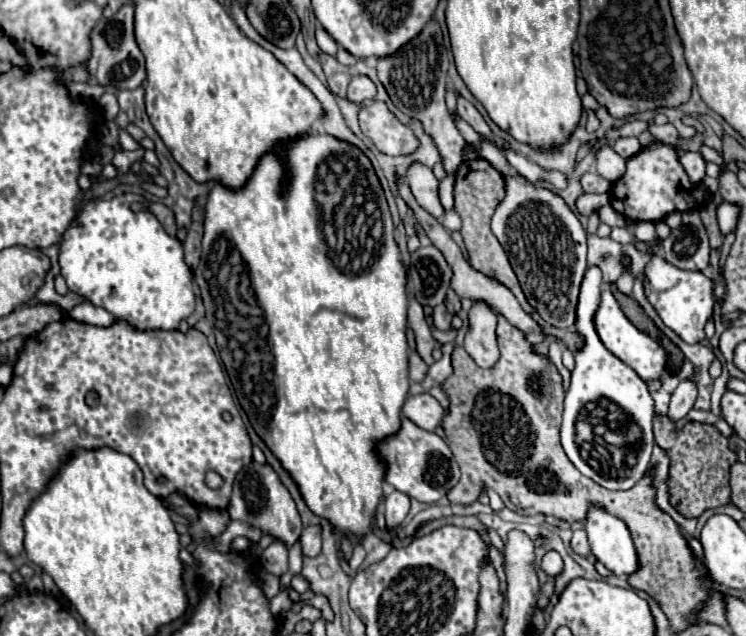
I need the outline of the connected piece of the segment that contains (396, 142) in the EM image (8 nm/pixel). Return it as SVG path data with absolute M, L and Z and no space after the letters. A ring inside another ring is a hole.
M373 101L361 109L359 125L363 135L385 155L409 155L417 149L417 139L411 129L399 123L381 101Z

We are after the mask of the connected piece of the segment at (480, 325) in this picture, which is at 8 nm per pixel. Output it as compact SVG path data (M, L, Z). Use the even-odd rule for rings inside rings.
M475 303L469 313L469 331L465 335L465 351L483 369L493 367L499 359L495 327L497 327L497 315L485 303Z

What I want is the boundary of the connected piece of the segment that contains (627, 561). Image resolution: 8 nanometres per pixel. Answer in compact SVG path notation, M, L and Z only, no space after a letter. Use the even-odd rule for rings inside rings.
M597 503L589 507L585 521L593 555L615 575L633 573L637 569L637 553L625 521Z

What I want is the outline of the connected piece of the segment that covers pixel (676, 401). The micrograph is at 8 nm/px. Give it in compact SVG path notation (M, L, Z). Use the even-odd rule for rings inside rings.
M681 381L679 387L675 389L675 393L671 395L667 417L673 423L677 423L679 419L683 419L693 409L695 397L697 397L697 387L693 385L693 381Z

